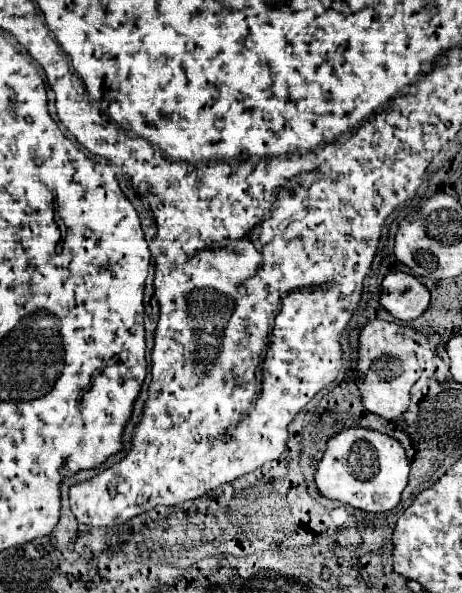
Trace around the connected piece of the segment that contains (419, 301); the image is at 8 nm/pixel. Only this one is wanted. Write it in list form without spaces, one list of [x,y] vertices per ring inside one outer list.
[[[389,273],[381,283],[379,303],[395,319],[411,321],[429,307],[429,291],[413,275]]]

